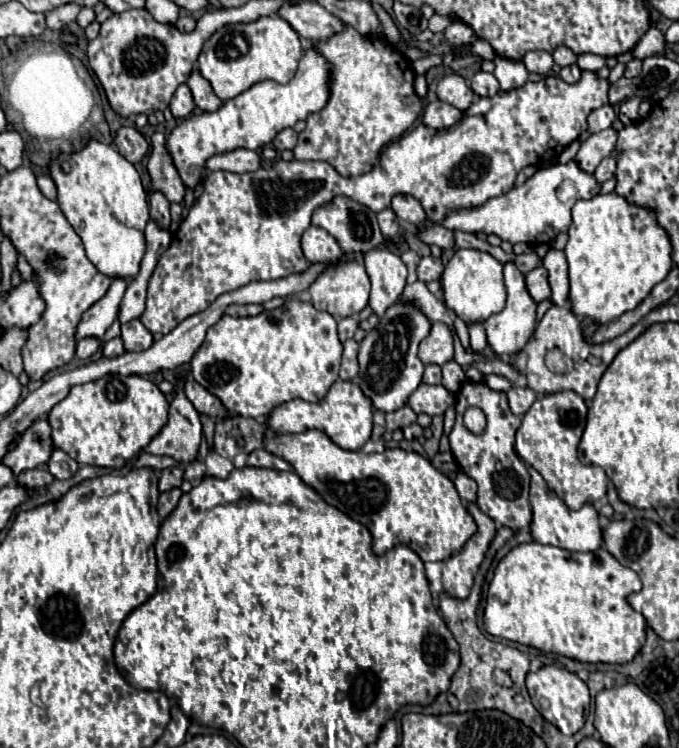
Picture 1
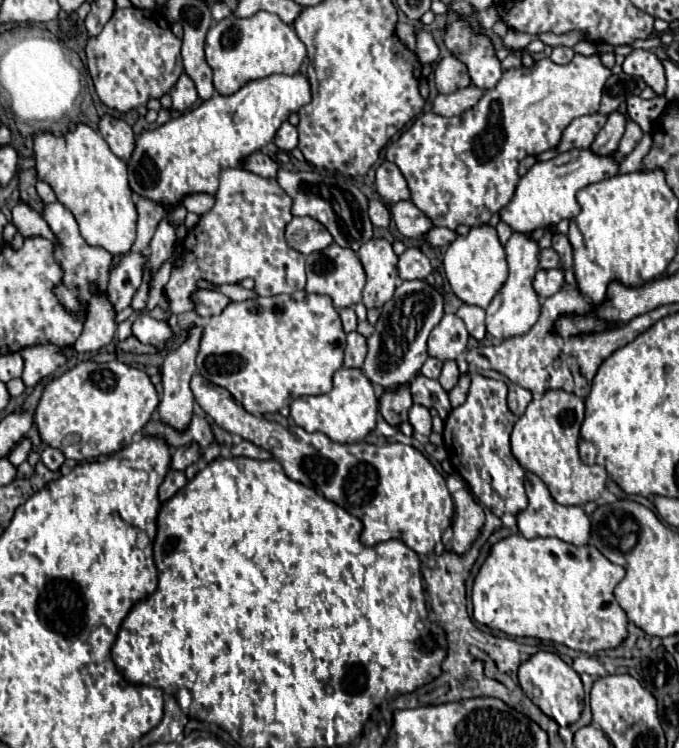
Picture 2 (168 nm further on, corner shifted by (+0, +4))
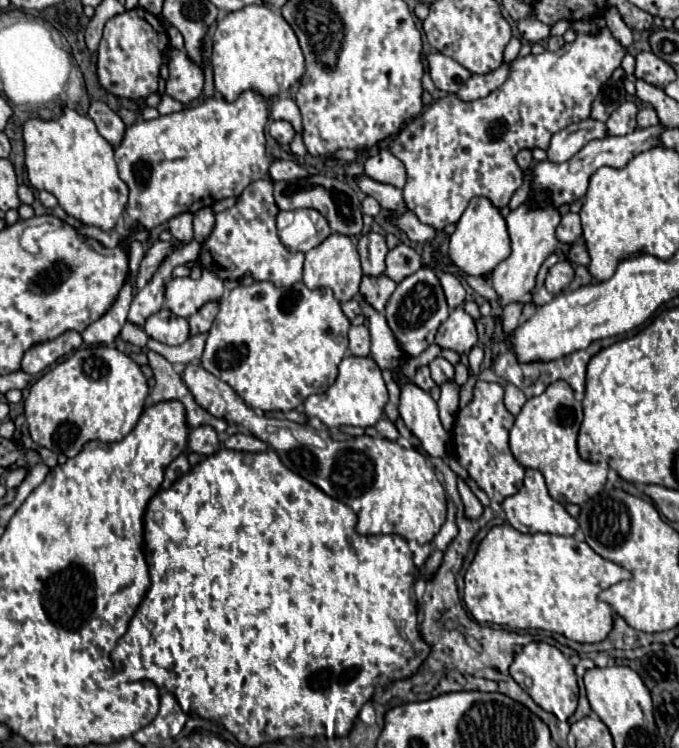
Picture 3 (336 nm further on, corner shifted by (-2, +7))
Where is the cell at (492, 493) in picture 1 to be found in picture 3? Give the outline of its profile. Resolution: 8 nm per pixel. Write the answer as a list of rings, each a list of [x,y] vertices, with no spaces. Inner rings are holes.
[[[477,381],[473,389],[473,401],[457,413],[453,425],[455,457],[469,477],[489,495],[493,503],[501,503],[505,497],[515,495],[523,485],[525,467],[521,467],[509,451],[509,429],[515,417],[503,405],[503,387],[499,383]]]

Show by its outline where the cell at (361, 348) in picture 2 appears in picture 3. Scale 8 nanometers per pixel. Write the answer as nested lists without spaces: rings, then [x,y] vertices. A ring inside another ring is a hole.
[[[365,325],[351,327],[349,331],[349,349],[357,357],[367,357],[371,353],[371,339],[369,339],[369,329]]]

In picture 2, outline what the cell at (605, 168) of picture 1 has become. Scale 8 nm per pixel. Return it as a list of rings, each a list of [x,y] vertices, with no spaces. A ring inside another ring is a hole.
[[[629,120],[629,122],[627,122],[627,128],[625,128],[625,134],[623,134],[623,138],[621,138],[621,144],[619,144],[617,152],[613,152],[613,158],[615,158],[617,162],[623,162],[623,160],[635,150],[635,146],[641,142],[641,138],[643,138],[643,132],[641,132],[639,124]]]

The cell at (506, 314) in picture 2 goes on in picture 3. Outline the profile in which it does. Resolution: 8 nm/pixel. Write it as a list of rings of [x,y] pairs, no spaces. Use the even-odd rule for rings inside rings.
[[[537,193],[533,199],[525,201],[523,205],[519,205],[517,209],[513,209],[507,215],[507,227],[509,227],[509,235],[511,235],[511,253],[507,259],[503,259],[495,271],[493,271],[493,287],[499,293],[501,305],[513,303],[513,301],[521,301],[521,303],[533,303],[531,297],[531,289],[535,285],[535,277],[539,267],[543,265],[543,261],[555,253],[559,239],[555,235],[555,229],[561,221],[561,215],[557,211],[557,207],[539,207],[539,203],[549,203],[549,193]]]

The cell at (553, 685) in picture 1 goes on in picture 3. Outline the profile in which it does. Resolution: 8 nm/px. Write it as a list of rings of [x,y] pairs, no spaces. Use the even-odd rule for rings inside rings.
[[[543,641],[537,643],[529,643],[521,649],[521,653],[515,655],[513,663],[509,665],[509,673],[511,677],[517,681],[517,685],[545,711],[553,713],[559,721],[567,721],[575,707],[577,707],[577,677],[573,671],[573,665],[565,659],[565,655]]]

